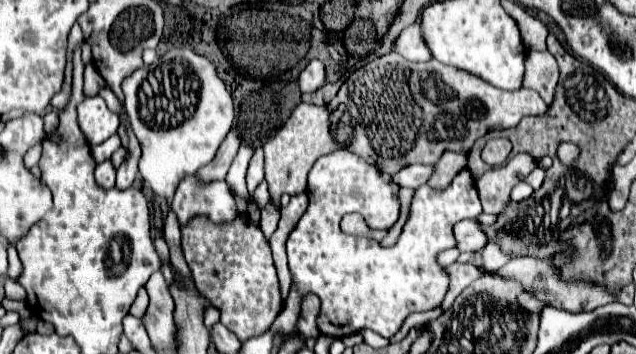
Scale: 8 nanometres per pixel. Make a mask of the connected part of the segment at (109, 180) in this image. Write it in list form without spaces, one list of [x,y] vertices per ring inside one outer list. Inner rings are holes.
[[[109,160],[97,164],[97,168],[95,168],[95,180],[103,188],[113,188],[115,186],[115,168],[111,166]]]

